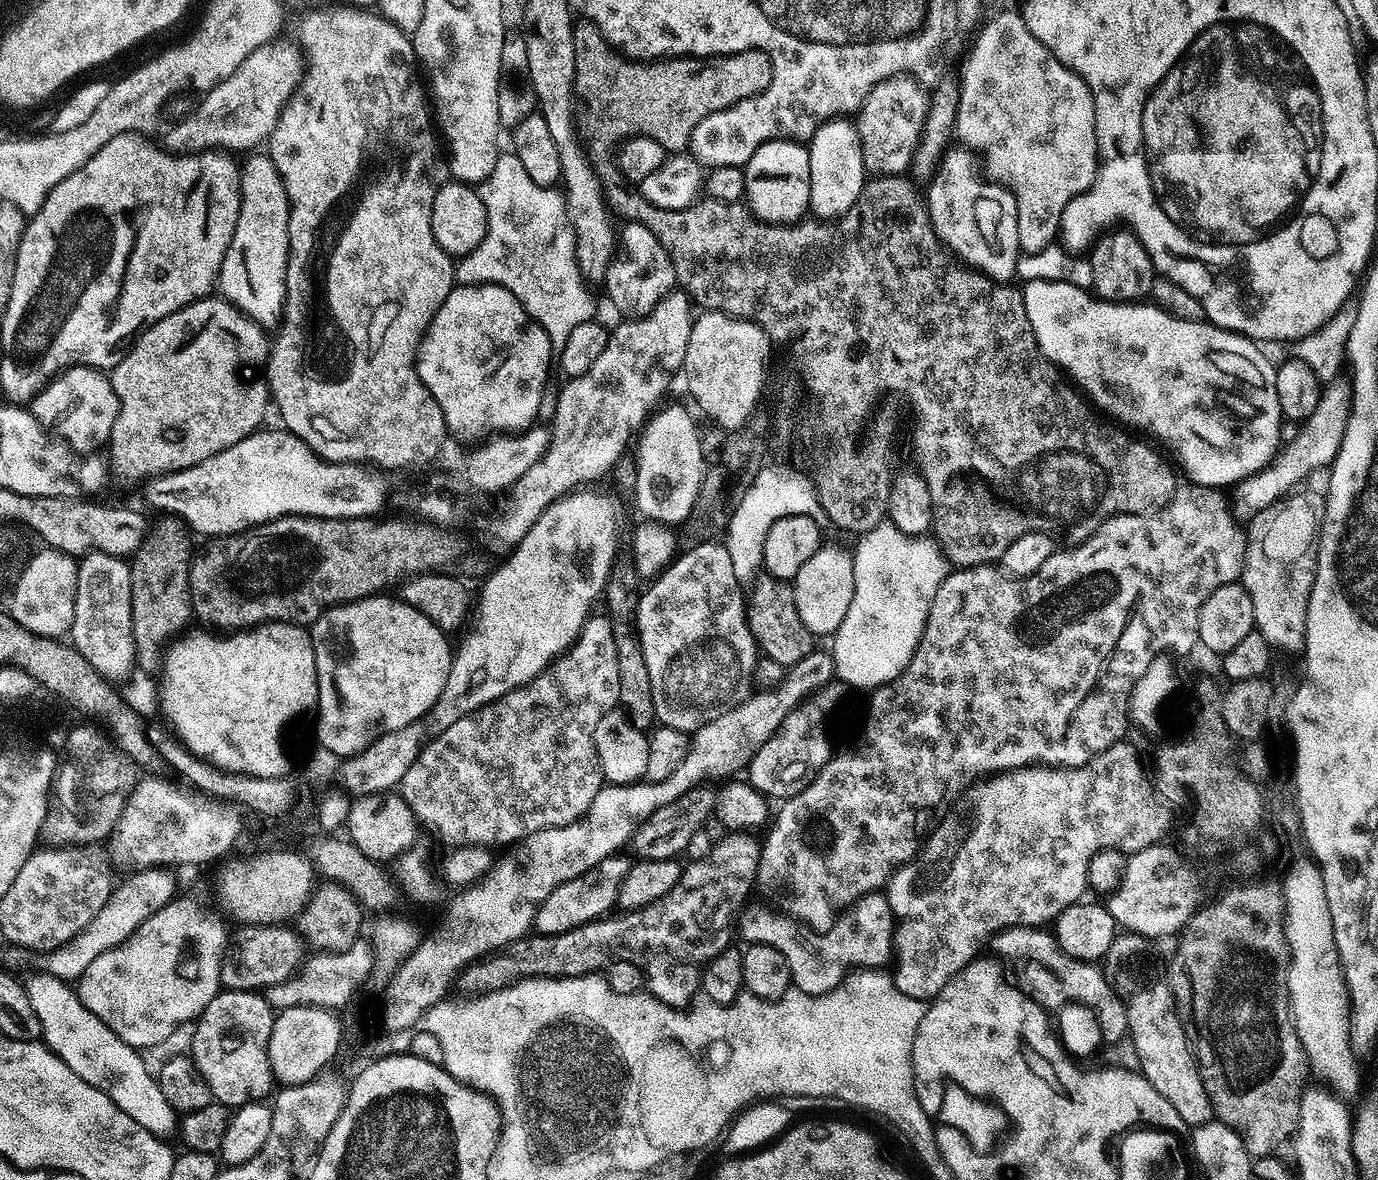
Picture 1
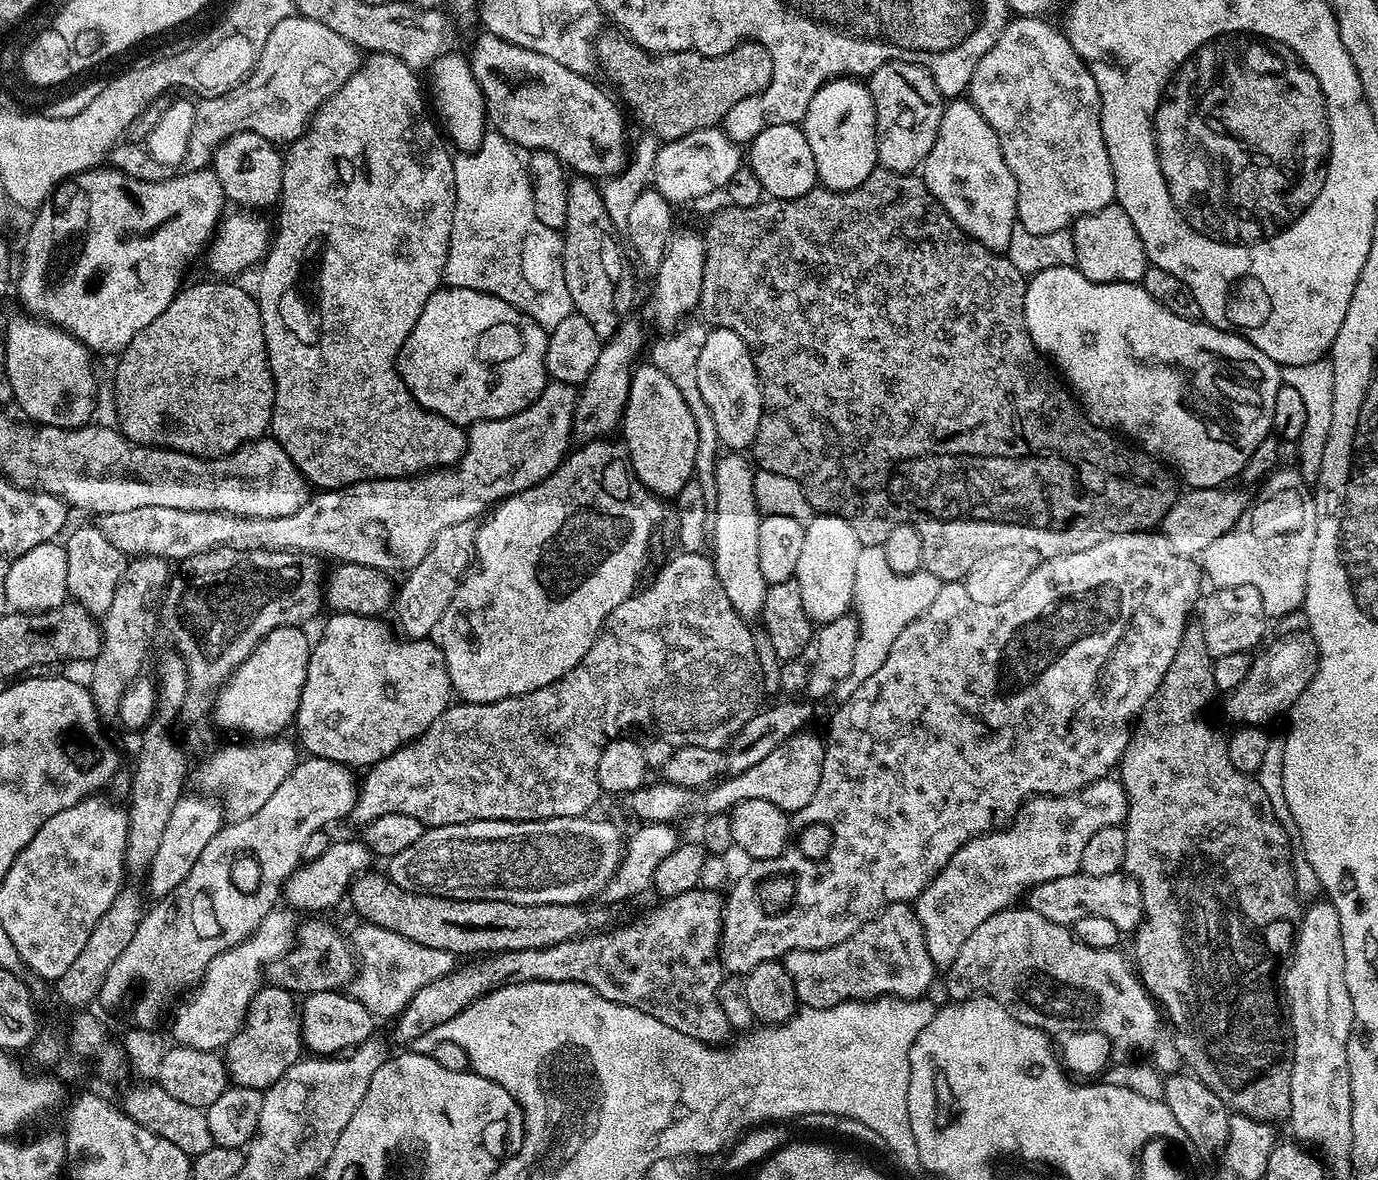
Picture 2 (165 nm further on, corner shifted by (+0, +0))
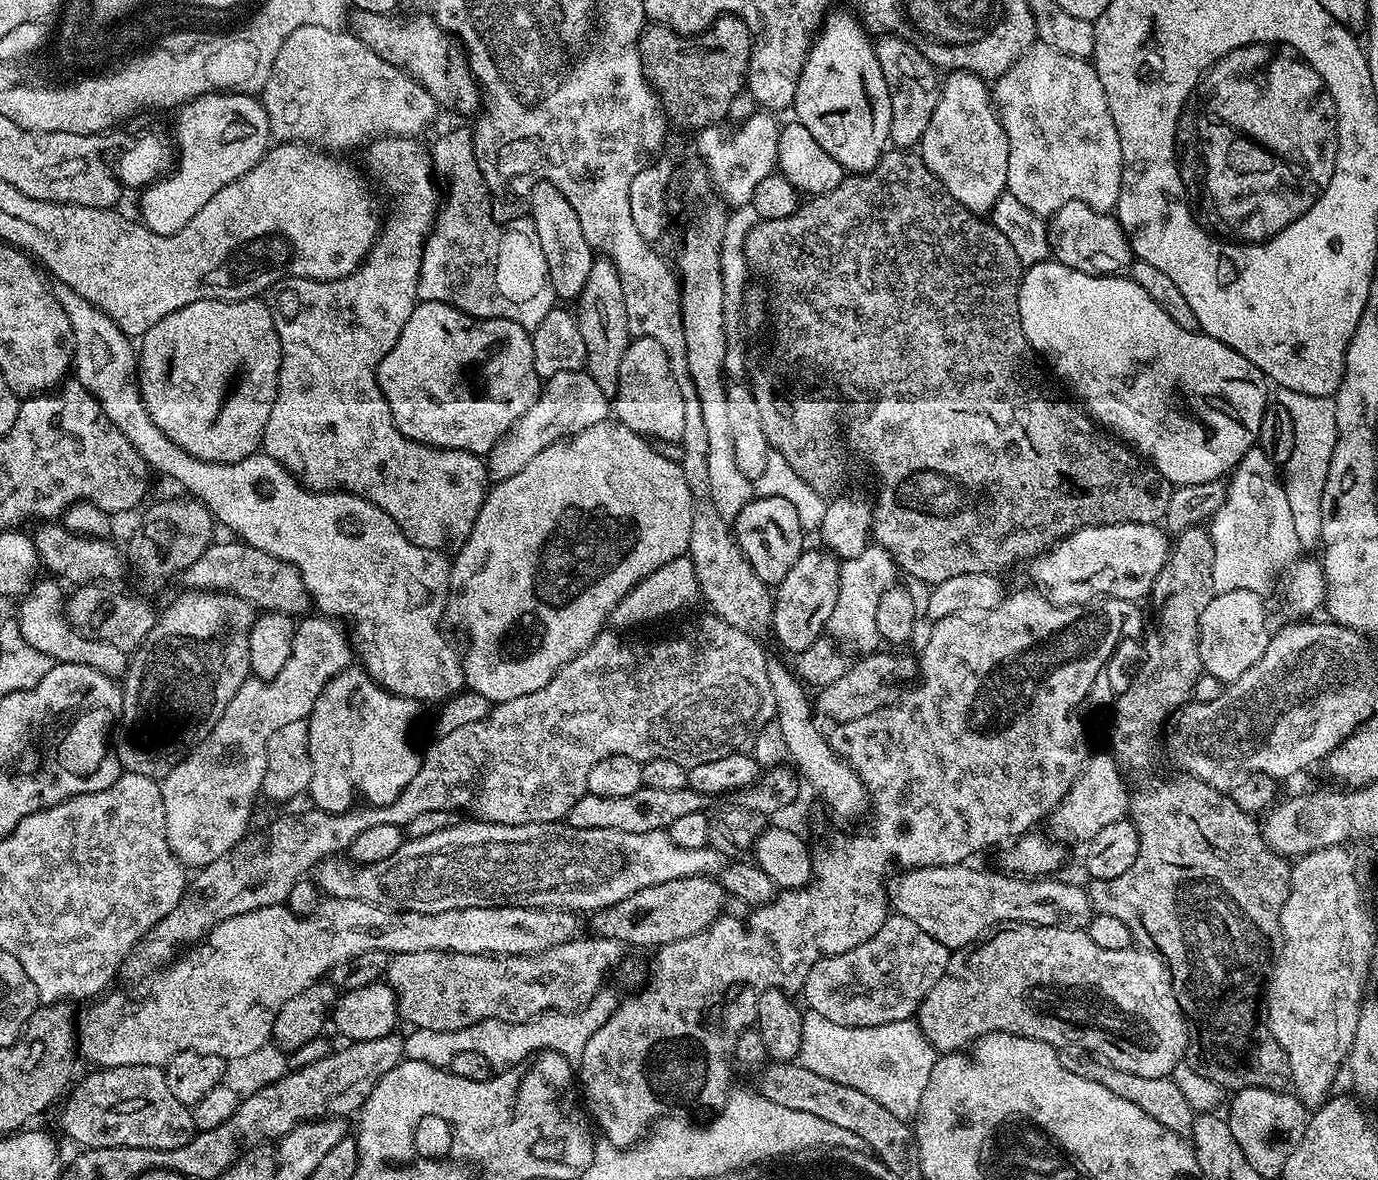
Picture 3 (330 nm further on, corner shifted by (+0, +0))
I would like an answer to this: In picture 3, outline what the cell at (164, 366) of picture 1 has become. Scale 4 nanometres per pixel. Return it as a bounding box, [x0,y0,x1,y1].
[138,298,280,464]

